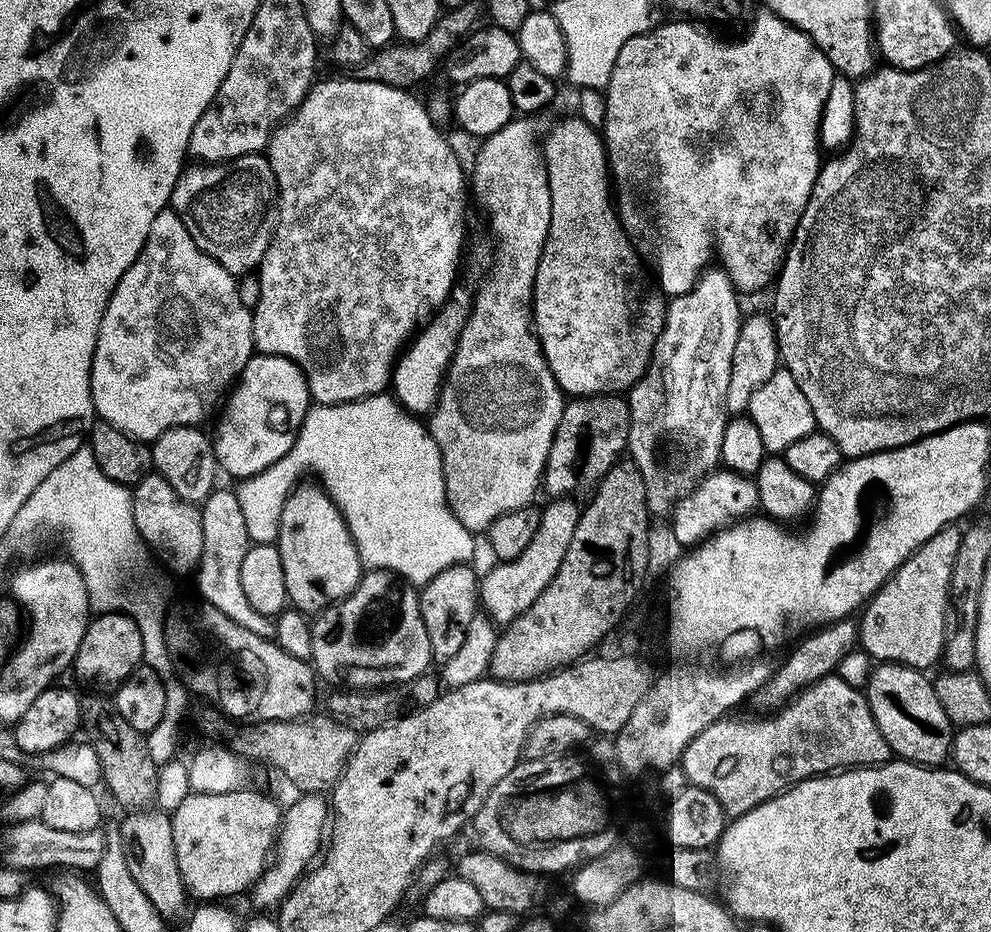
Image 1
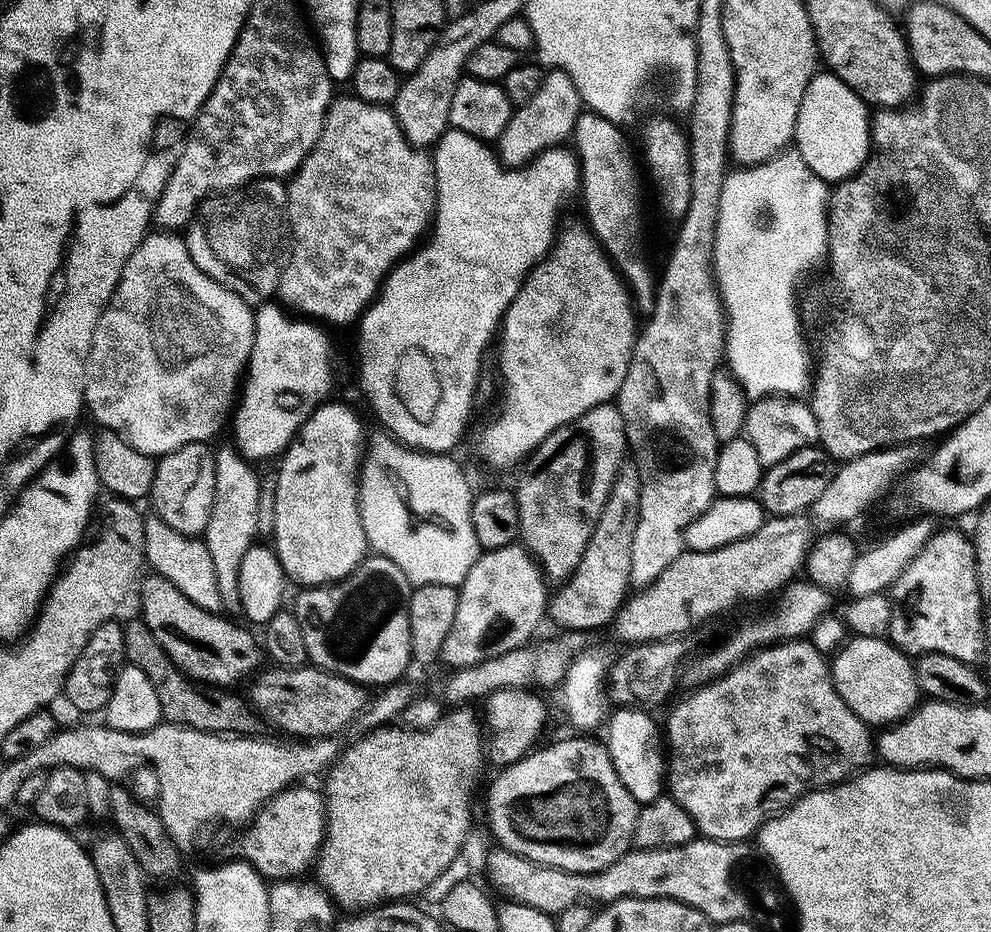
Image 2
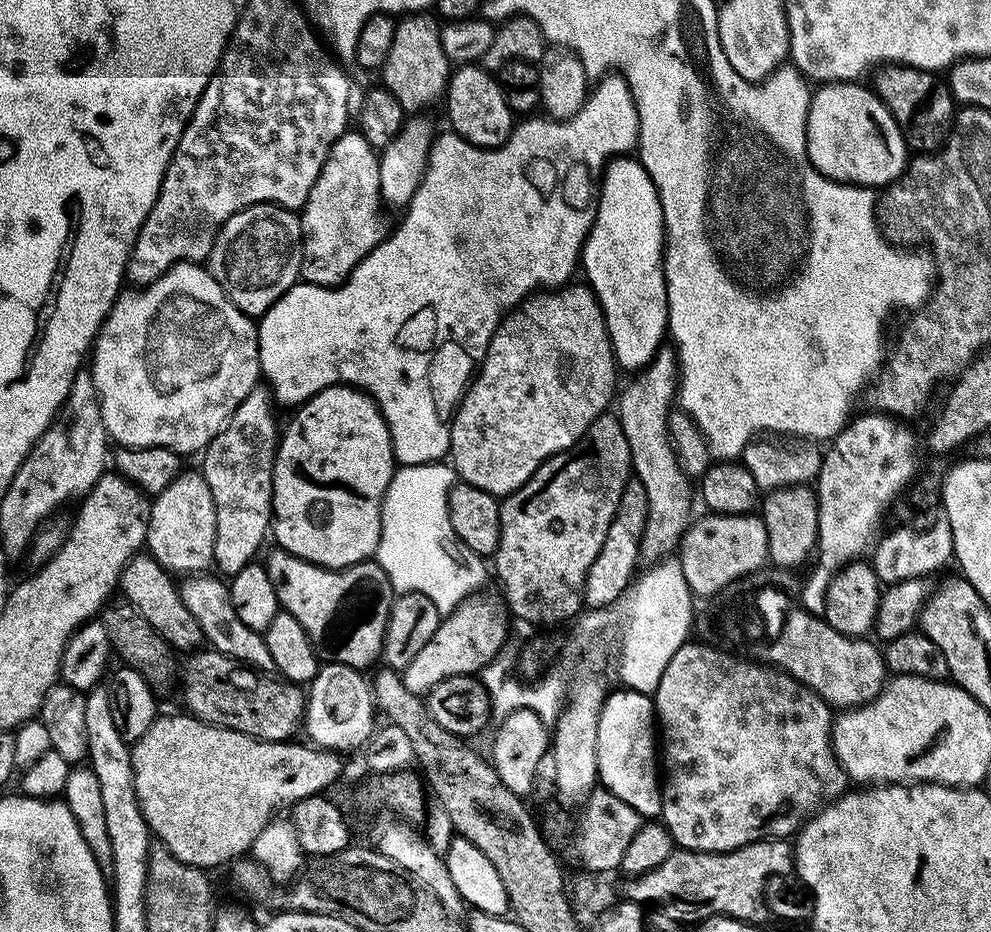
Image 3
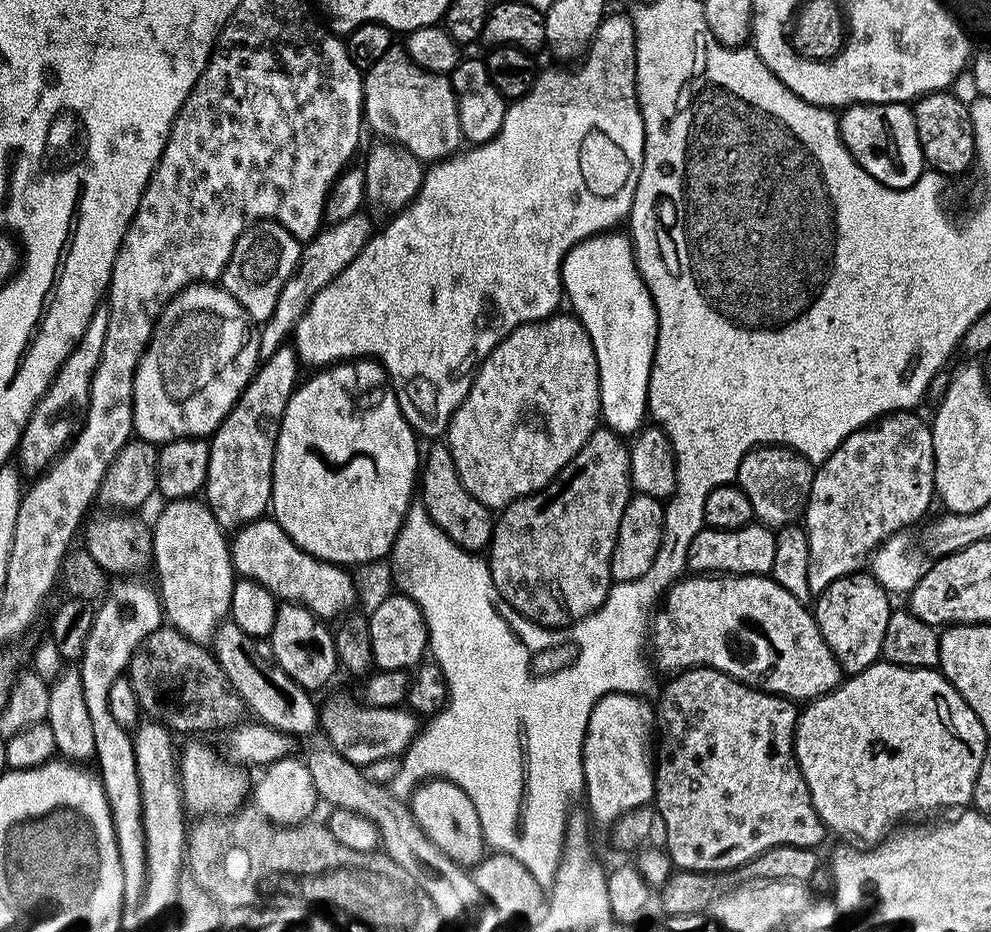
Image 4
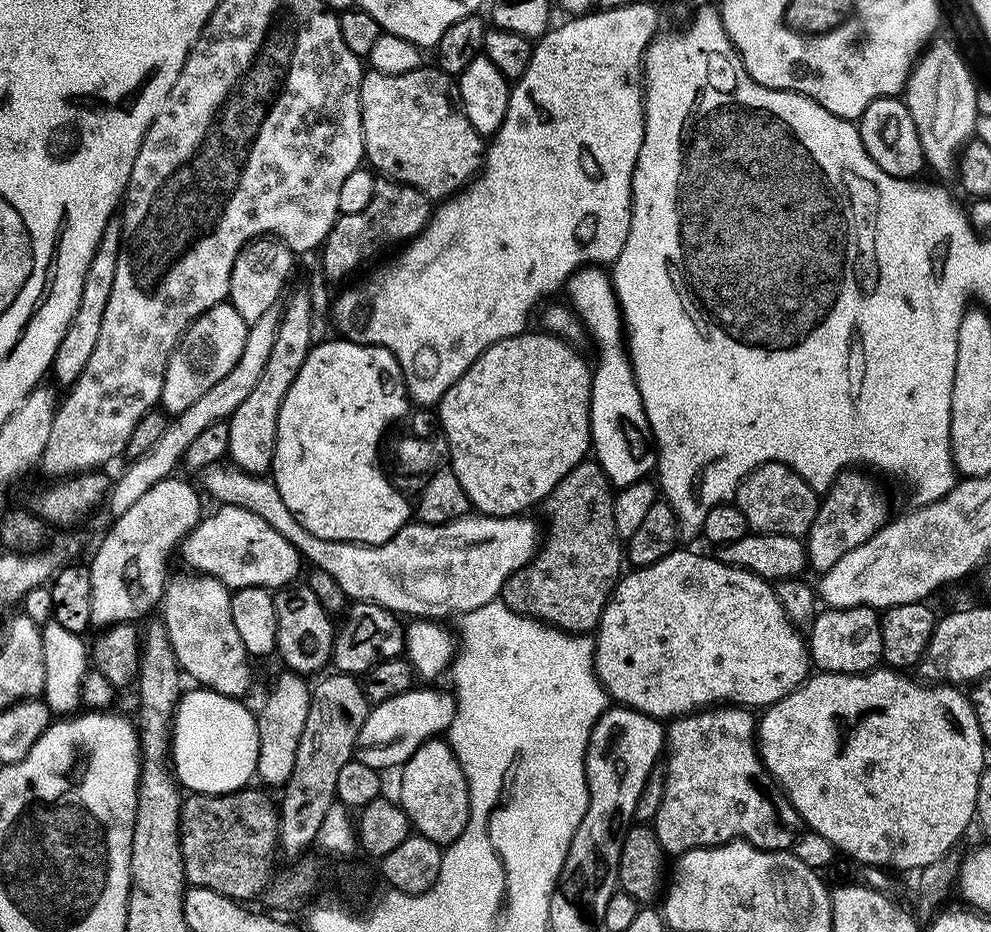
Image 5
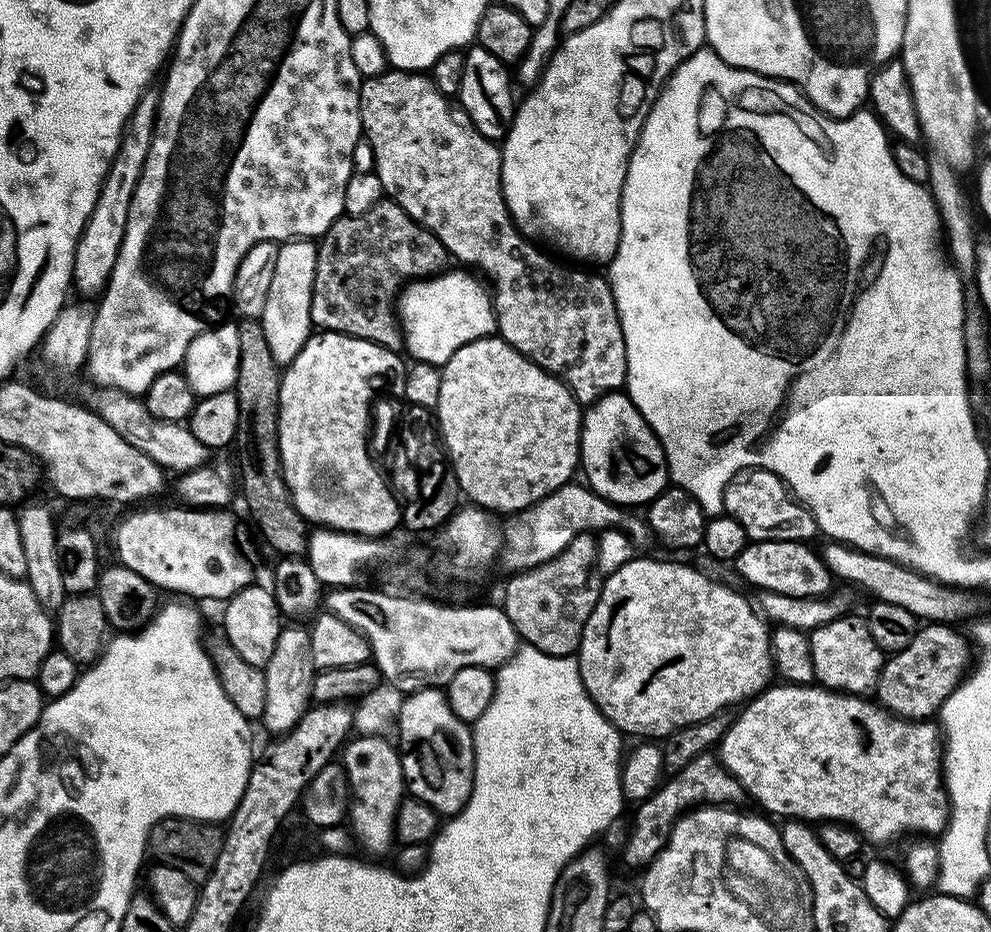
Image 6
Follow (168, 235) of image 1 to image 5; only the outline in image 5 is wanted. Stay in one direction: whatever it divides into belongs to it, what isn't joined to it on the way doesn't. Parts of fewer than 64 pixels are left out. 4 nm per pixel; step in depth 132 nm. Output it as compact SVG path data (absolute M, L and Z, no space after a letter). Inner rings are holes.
M228 302L219 304L192 321L191 328L184 333L184 339L180 341L168 360L168 369L164 375L160 395L163 411L168 414L186 411L219 379L226 378L231 368L240 360L240 355L246 346L248 331L249 325L242 318L242 314L238 314L238 310L234 310Z

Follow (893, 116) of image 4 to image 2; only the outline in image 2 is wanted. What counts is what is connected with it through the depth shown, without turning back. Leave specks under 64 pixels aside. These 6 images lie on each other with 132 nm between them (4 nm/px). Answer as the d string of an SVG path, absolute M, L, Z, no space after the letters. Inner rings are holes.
M816 73L799 107L794 144L798 155L820 179L830 184L849 179L871 155L869 105L836 75Z

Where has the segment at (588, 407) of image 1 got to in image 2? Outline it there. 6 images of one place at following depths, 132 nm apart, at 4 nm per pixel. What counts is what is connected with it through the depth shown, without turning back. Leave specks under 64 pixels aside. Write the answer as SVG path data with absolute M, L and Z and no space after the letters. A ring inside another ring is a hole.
M609 402L554 430L532 453L528 473L514 487L520 523L518 540L549 581L568 580L582 562L629 448L619 407Z

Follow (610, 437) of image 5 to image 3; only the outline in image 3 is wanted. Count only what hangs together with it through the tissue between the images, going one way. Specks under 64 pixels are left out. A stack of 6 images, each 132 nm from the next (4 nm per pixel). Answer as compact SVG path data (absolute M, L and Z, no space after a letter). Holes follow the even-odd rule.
M631 155L615 157L604 165L604 174L599 181L600 195L596 197L596 217L592 223L592 229L588 231L588 236L584 239L584 248L580 251L579 267L584 268L583 279L586 281L592 293L596 296L596 301L600 303L600 309L606 322L608 337L612 343L612 352L616 356L617 365L621 369L632 368L631 370L643 370L657 359L660 343L666 340L666 329L668 327L668 291L666 290L666 278L664 277L664 219L662 218L662 202L658 198L658 190L650 178L650 174L640 165L639 159Z

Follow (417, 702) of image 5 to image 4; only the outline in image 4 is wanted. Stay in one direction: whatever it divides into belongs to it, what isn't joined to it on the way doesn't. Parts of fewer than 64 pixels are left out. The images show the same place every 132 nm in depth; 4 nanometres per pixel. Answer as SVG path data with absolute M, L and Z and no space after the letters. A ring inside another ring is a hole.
M332 696L318 712L318 724L338 754L342 754L351 764L365 765L379 759L399 757L416 739L417 717L403 707L376 708L355 704L348 696Z

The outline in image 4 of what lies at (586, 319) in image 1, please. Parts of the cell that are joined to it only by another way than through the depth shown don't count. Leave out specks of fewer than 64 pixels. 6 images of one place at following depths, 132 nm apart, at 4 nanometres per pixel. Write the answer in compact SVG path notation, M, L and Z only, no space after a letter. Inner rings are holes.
M553 314L547 320L538 320L535 324L523 324L515 328L476 369L476 376L472 379L472 385L466 398L458 406L456 413L452 415L452 421L448 423L446 447L454 458L458 478L462 478L462 486L466 486L466 490L470 490L470 494L474 494L474 498L478 498L478 502L482 502L487 508L503 510L518 498L545 488L563 470L566 462L570 462L570 458L574 458L574 454L582 450L582 446L590 438L592 431L601 423L598 358L594 358L594 346L590 342L590 334L586 334L582 322L575 316L560 315Z

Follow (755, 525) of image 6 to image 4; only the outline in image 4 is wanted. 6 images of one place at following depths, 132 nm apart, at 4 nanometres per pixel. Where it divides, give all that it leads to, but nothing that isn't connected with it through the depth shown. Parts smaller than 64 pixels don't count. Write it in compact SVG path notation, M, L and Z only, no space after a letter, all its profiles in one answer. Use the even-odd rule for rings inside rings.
M778 444L757 446L747 452L738 466L735 483L750 498L752 515L765 528L779 530L795 525L803 517L810 498L814 465L800 452Z

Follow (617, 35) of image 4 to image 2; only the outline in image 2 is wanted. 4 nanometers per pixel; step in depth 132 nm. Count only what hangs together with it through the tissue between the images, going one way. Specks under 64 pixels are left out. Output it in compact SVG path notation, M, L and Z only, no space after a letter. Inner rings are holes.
M449 127L441 134L432 156L436 168L436 215L426 243L405 256L384 277L376 299L358 321L360 388L373 414L380 419L384 427L381 429L417 452L448 454L463 438L484 351L491 340L493 343L504 312L524 285L524 279L552 248L561 223L560 211L580 192L580 162L563 147L547 148L523 168L501 164L499 155L488 148L491 147L485 141L457 128ZM265 302L255 309L254 315L256 333L252 353L242 380L242 391L230 420L230 428L232 424L236 451L241 452L248 460L259 462L268 460L271 456L279 457L291 444L309 414L325 403L327 396L324 395L332 388L332 348L328 345L327 334L323 332L325 329L319 323L285 310L279 303Z

